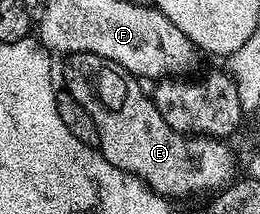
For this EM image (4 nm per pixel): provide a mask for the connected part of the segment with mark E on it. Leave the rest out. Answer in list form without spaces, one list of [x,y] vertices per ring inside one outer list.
[[[73,52],[64,64],[63,87],[94,118],[94,126],[98,126],[98,147],[100,152],[118,170],[139,176],[145,184],[154,189],[159,196],[175,198],[188,196],[191,192],[215,193],[232,183],[232,152],[223,139],[214,136],[190,136],[166,126],[166,118],[158,114],[156,104],[151,95],[144,92],[145,85],[132,73],[126,71],[118,62],[110,62],[110,58],[102,58],[93,52]]]

